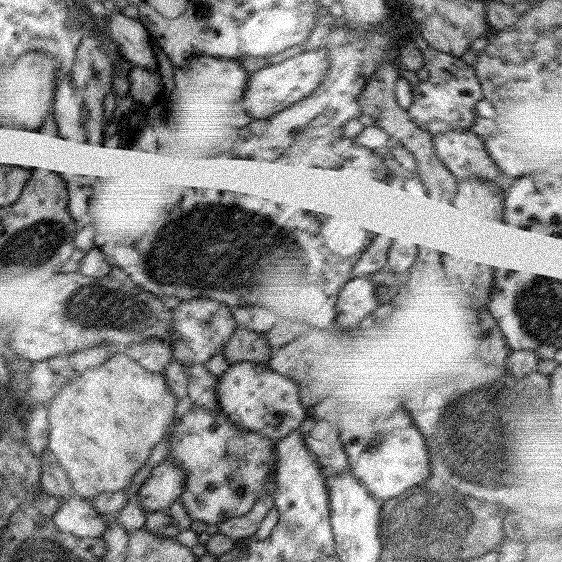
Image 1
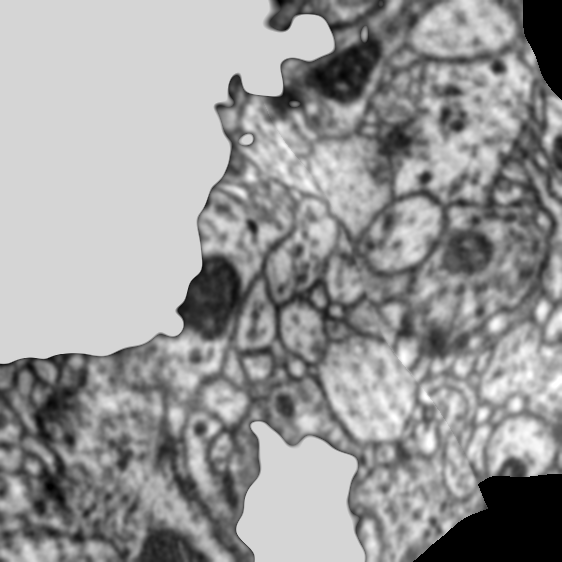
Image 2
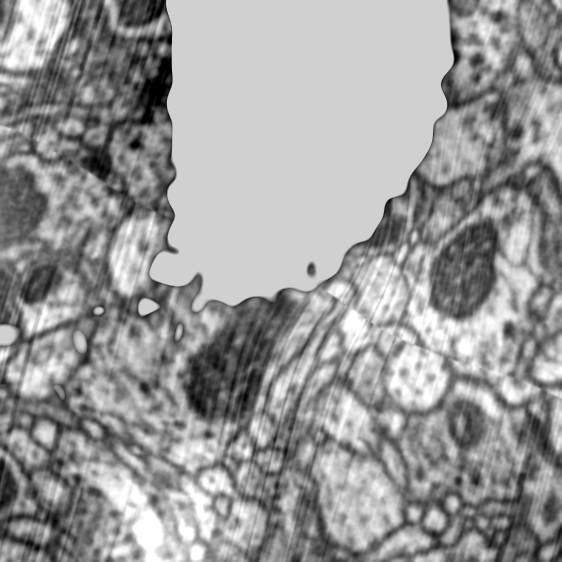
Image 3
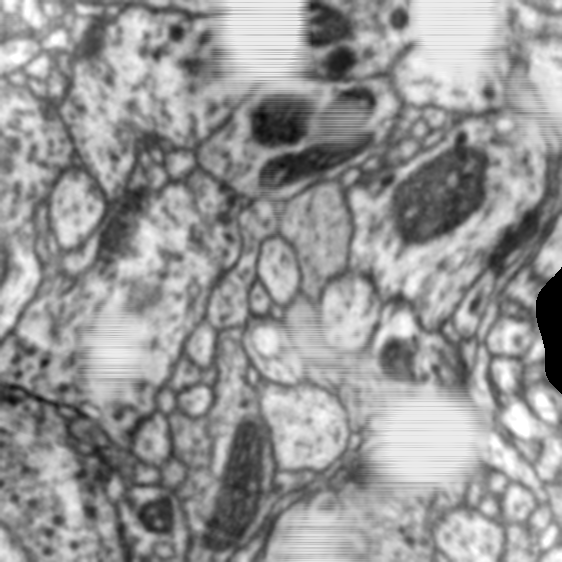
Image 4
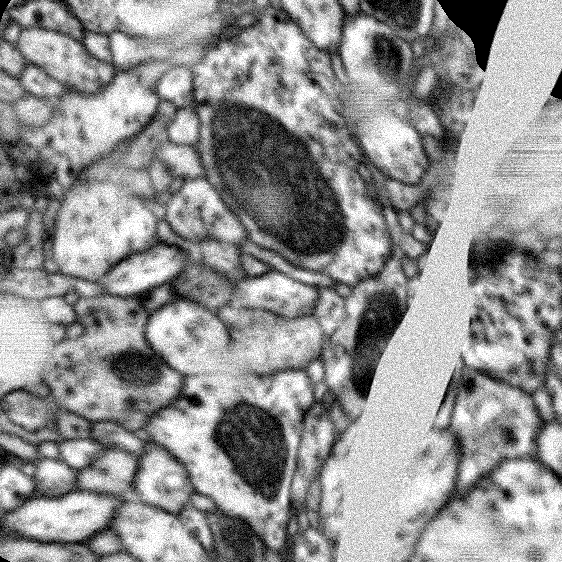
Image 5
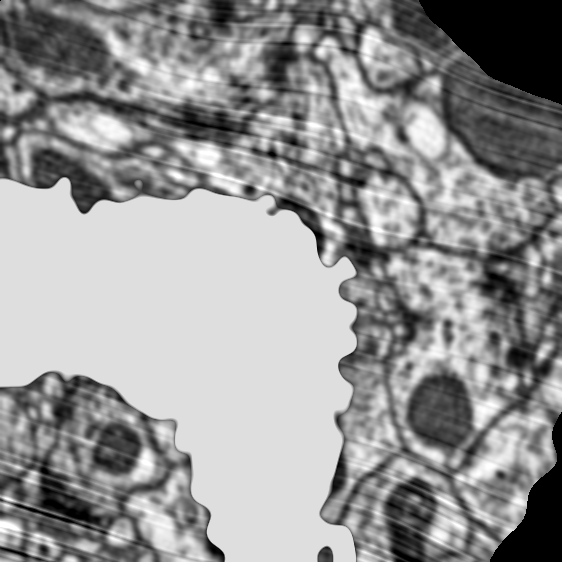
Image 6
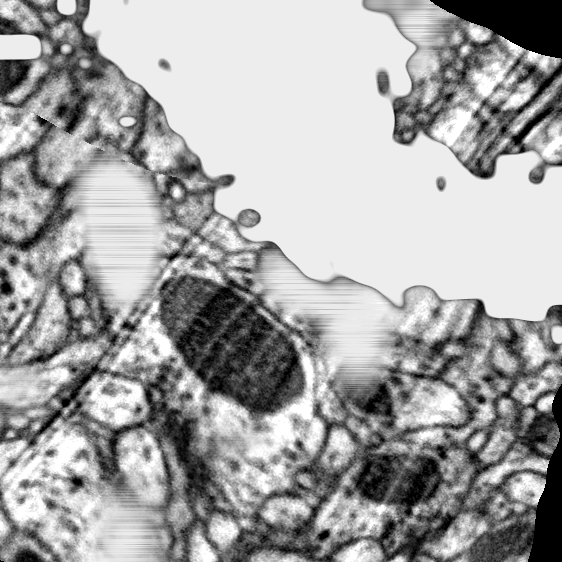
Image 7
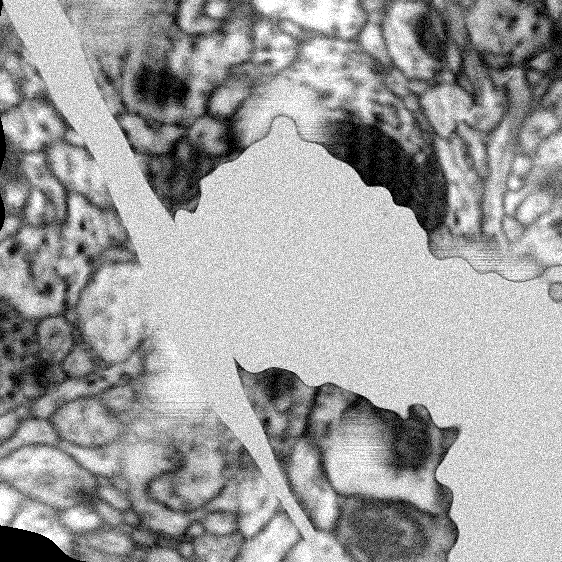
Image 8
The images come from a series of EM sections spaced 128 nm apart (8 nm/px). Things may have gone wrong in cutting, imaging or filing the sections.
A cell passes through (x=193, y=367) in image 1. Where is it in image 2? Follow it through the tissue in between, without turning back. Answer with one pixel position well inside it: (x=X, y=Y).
(x=479, y=261)

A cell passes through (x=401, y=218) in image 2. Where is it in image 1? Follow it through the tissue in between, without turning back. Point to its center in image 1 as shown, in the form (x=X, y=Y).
(x=257, y=399)

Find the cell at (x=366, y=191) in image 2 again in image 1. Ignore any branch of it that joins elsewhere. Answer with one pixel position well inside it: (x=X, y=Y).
(x=317, y=362)

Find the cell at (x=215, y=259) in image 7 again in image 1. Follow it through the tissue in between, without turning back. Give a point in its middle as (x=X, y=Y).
(x=357, y=298)

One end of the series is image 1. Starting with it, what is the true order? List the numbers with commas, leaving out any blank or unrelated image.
1, 7, 8, 5, 3, 4, 6, 2

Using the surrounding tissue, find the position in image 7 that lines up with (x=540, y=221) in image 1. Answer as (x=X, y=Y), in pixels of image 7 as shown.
(x=14, y=124)

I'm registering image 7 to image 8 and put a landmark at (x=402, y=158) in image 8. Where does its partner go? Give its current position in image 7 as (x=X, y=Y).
(x=189, y=353)

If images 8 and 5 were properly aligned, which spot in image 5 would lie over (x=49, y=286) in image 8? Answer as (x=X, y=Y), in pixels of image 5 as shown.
(x=24, y=170)

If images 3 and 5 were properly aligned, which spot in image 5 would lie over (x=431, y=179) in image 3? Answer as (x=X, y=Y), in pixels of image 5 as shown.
(x=336, y=456)

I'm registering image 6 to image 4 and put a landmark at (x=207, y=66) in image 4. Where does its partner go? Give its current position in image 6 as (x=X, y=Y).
(x=433, y=418)

